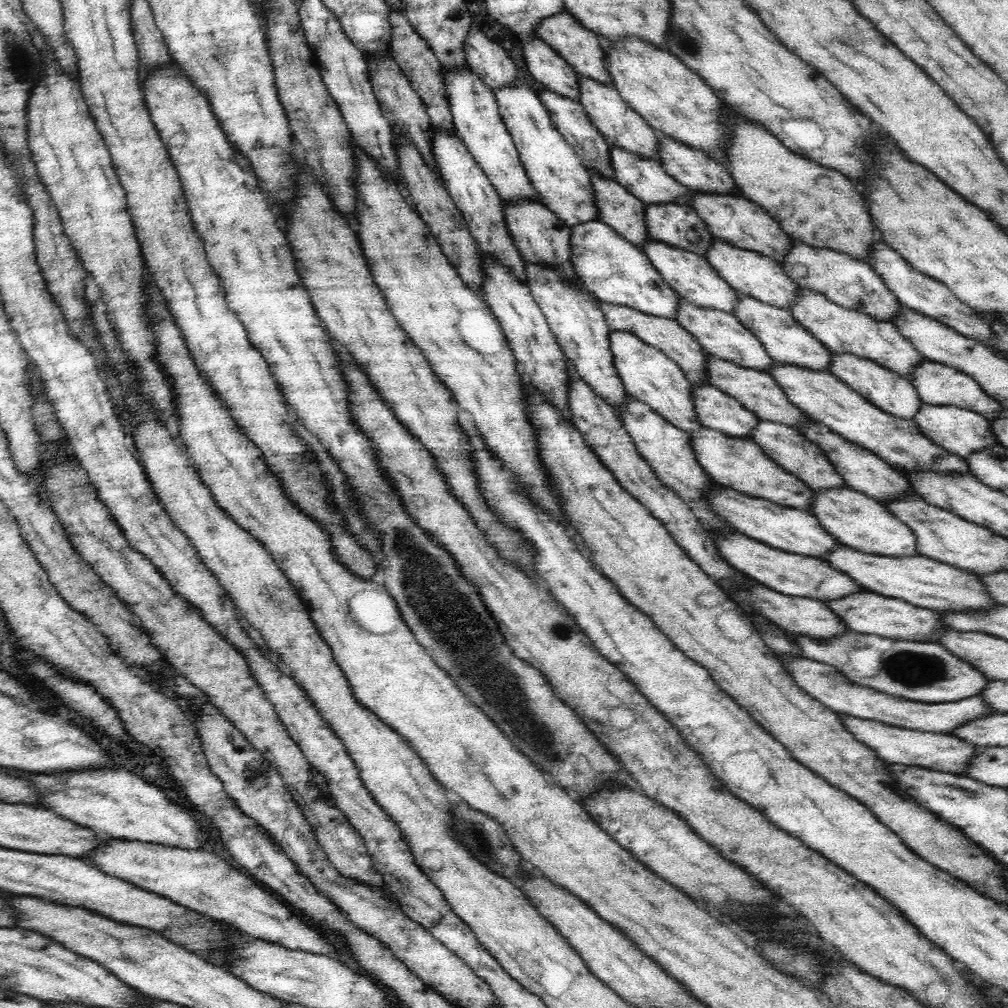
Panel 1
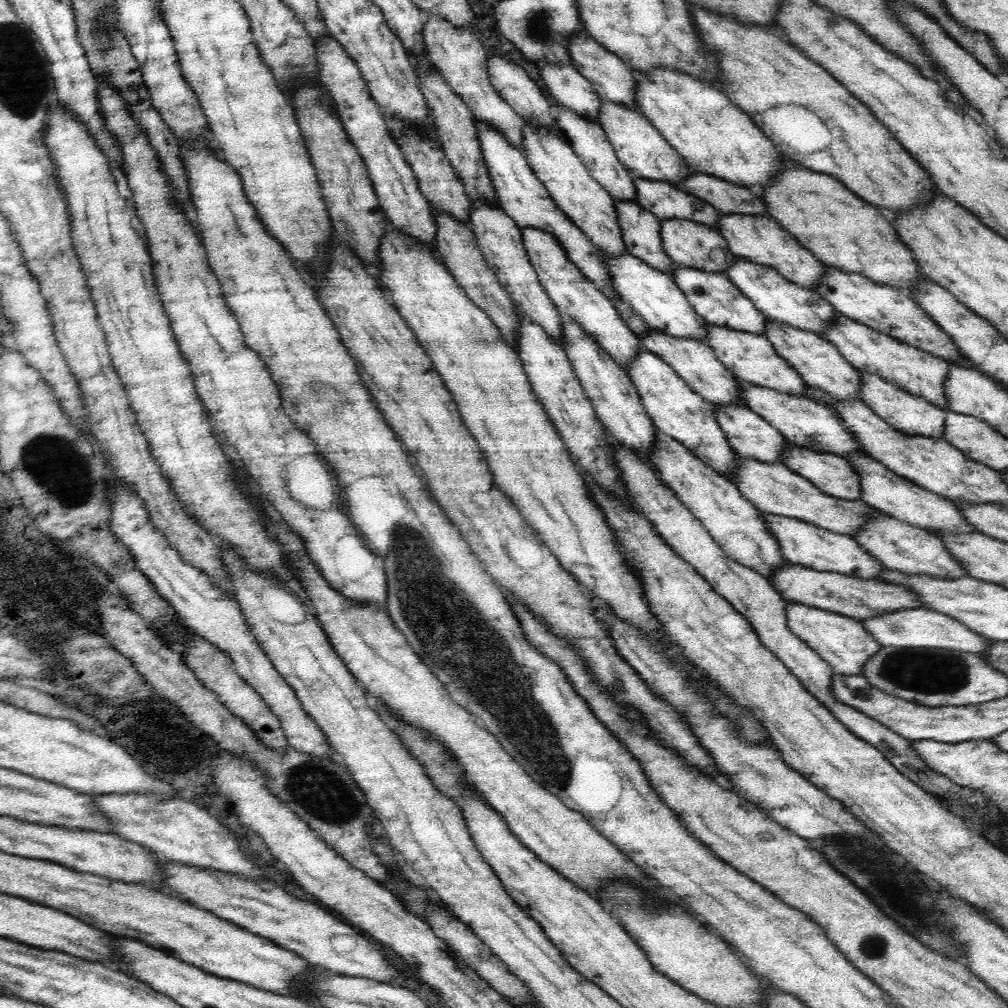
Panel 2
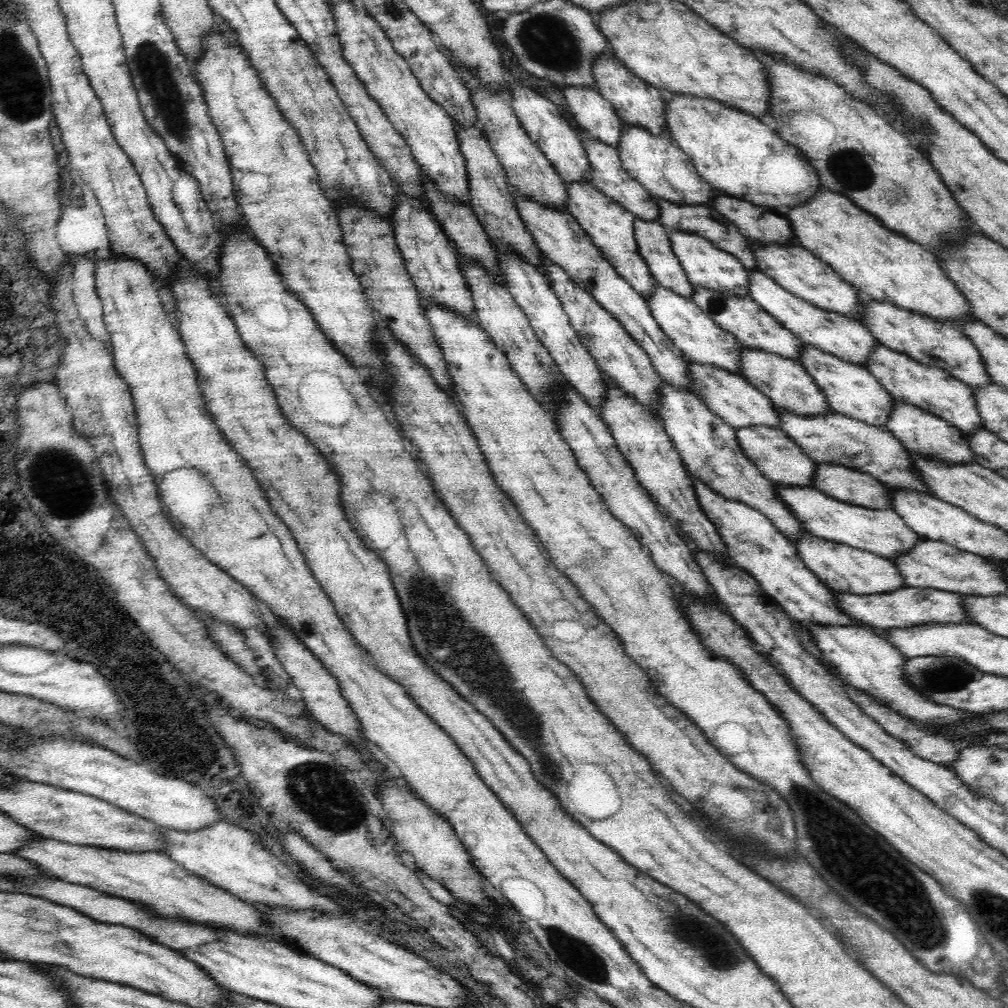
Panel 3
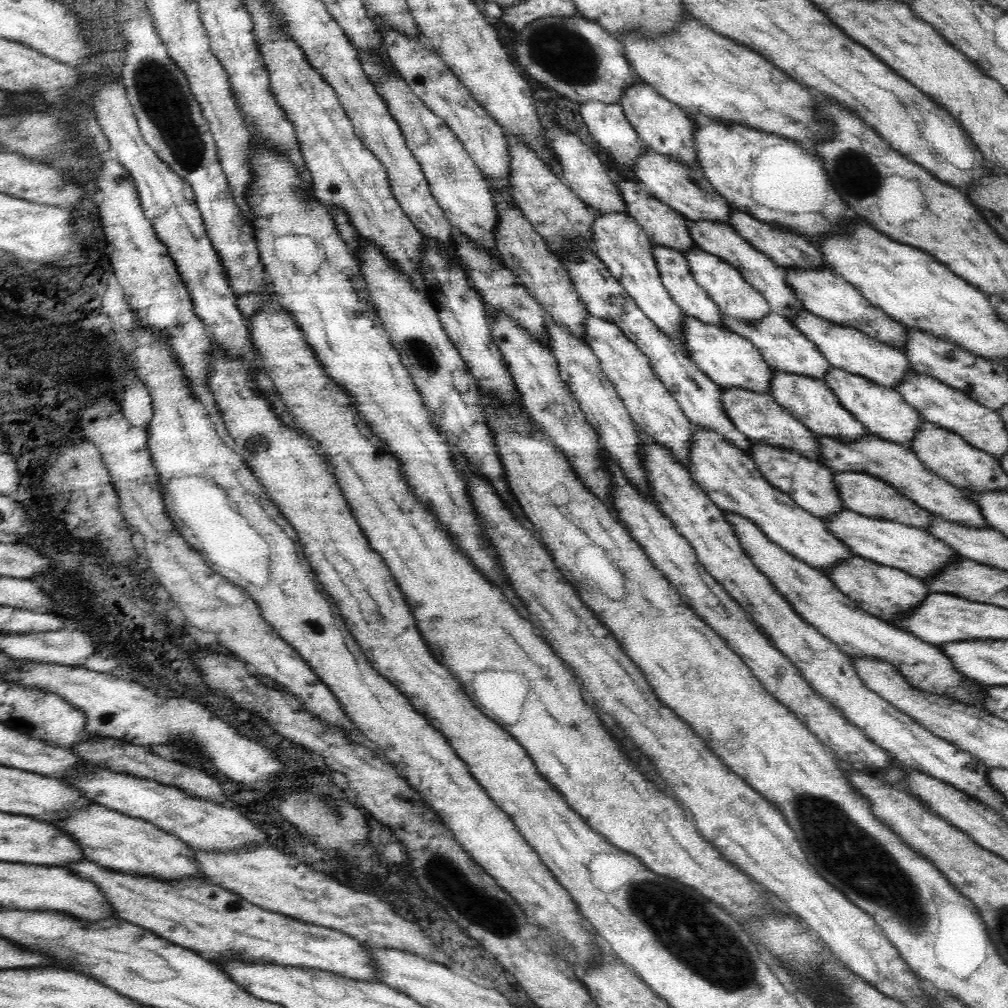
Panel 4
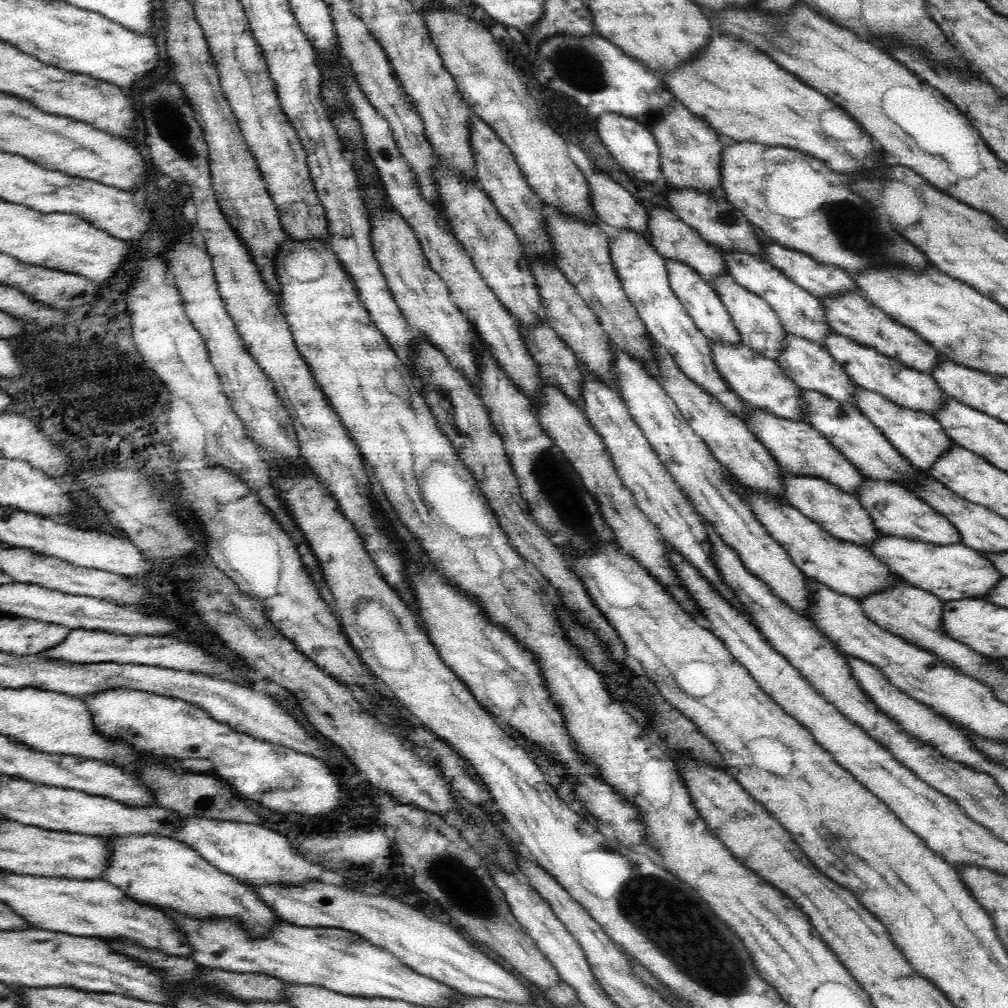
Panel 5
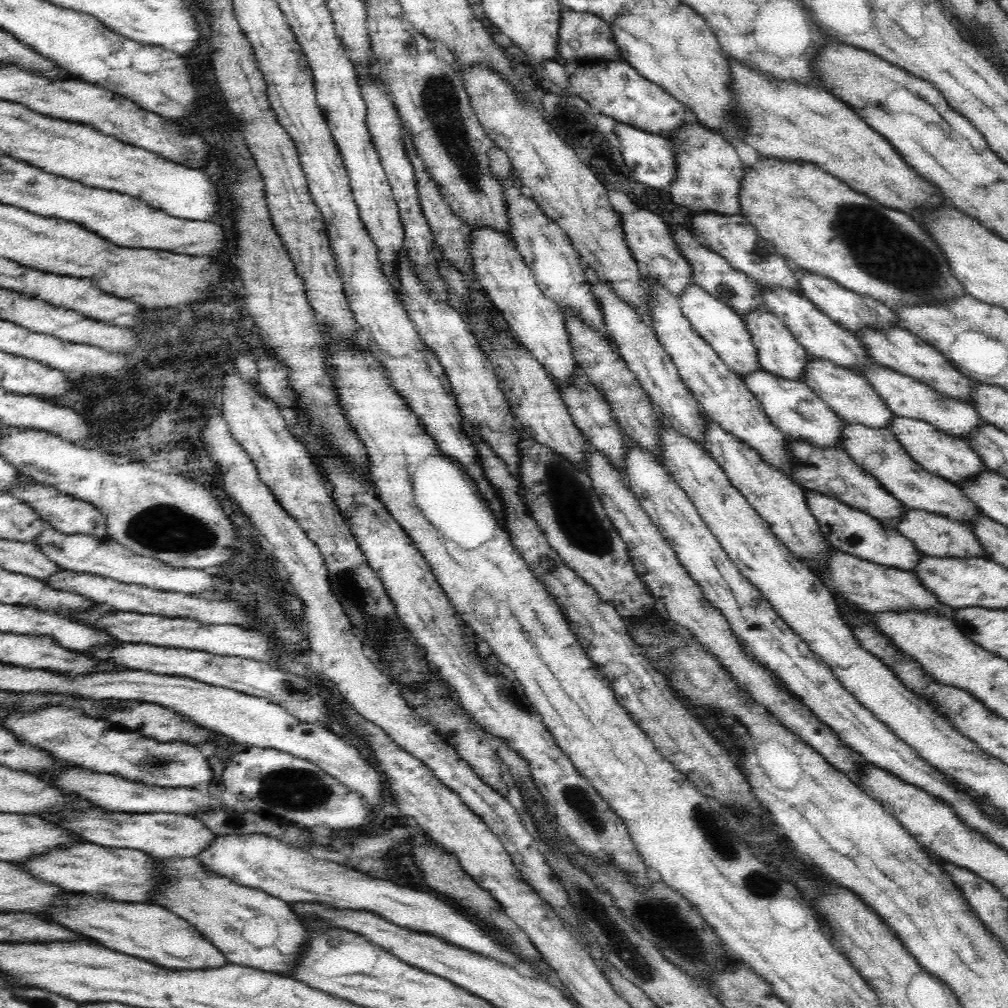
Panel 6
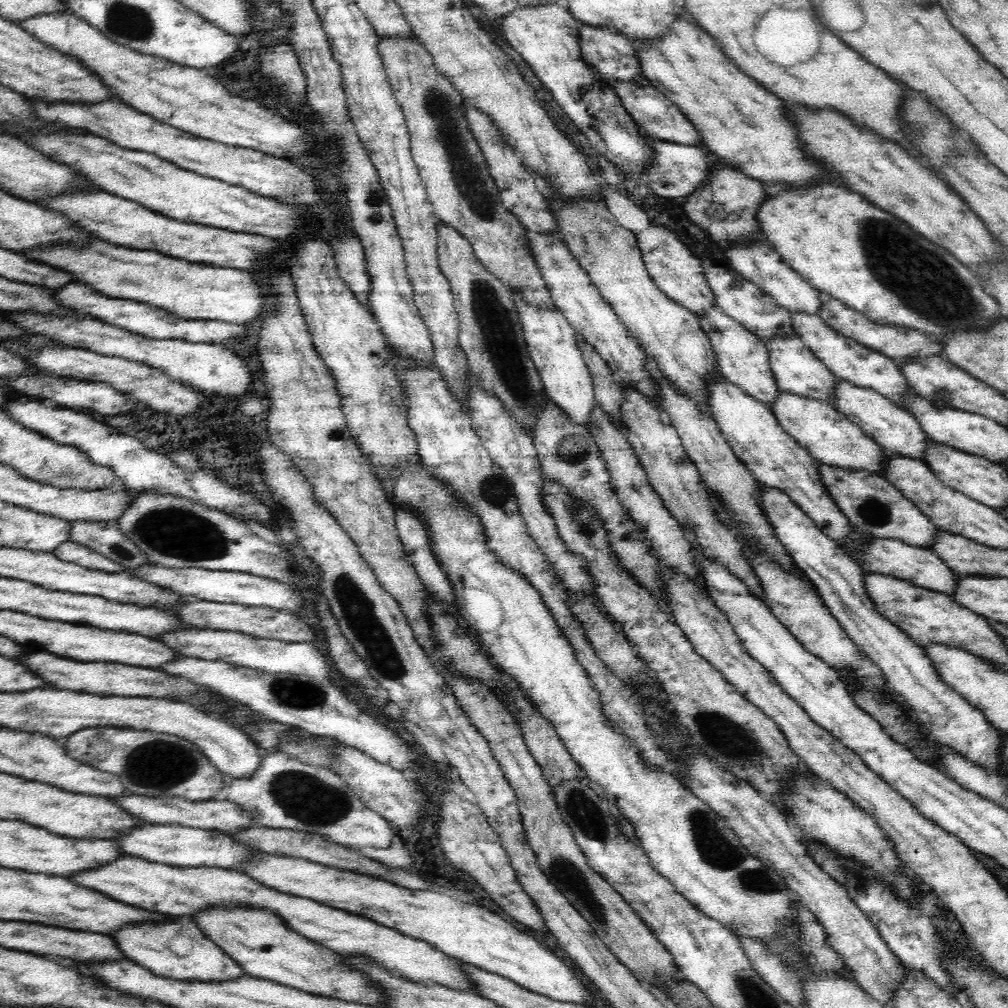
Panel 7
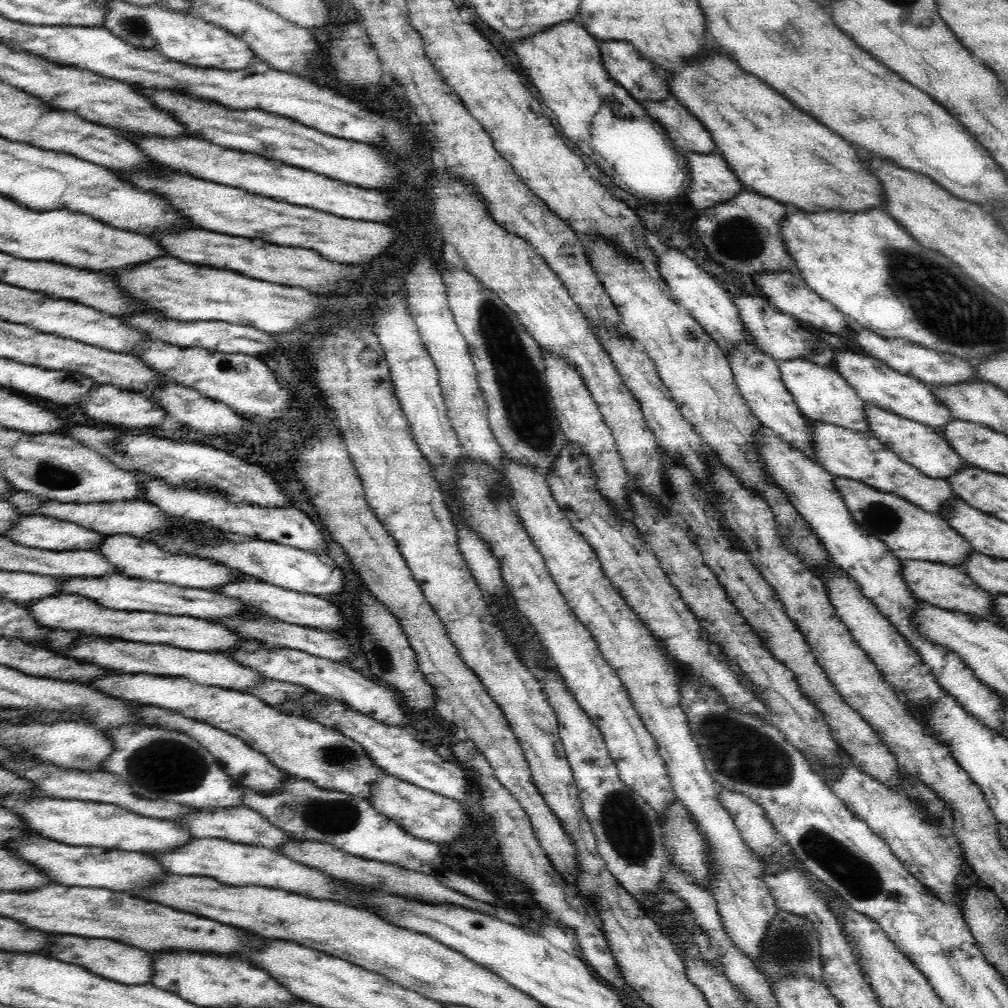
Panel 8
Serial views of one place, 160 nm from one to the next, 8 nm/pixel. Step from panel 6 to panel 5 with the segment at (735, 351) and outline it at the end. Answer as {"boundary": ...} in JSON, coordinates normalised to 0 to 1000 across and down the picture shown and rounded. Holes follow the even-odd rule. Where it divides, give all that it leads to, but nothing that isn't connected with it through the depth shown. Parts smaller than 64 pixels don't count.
{"boundary":[[[660,257],[663,276],[666,287],[677,301],[679,308],[687,314],[690,325],[698,330],[704,339],[714,342],[731,342],[735,340],[735,333],[728,321],[727,315],[724,313],[722,307],[716,302],[711,290],[700,281],[692,271],[673,258]]]}

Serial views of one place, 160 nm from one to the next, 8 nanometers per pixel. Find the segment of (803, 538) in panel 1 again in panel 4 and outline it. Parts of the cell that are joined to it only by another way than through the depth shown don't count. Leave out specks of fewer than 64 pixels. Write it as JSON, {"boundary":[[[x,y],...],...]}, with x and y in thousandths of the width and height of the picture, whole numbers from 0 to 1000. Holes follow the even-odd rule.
{"boundary":[[[845,553],[819,570],[829,583],[849,597],[856,607],[884,620],[888,620],[895,611],[905,609],[923,591],[921,581],[909,572],[855,553]]]}

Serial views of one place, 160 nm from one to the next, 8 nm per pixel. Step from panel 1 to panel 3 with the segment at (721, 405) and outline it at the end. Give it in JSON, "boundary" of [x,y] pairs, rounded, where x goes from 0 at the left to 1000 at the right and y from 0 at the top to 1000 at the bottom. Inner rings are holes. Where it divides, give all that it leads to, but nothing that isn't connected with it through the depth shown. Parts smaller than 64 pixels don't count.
{"boundary":[[[750,422],[733,425],[730,431],[740,454],[745,456],[763,477],[780,483],[810,485],[808,475],[812,460],[778,428]]]}

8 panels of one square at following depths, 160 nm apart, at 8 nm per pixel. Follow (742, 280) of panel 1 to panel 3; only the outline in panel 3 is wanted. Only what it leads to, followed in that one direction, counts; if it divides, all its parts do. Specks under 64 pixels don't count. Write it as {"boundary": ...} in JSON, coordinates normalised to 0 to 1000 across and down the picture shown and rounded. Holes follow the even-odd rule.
{"boundary":[[[756,269],[743,272],[743,294],[750,299],[762,312],[766,313],[778,325],[786,328],[800,342],[804,342],[817,350],[833,354],[843,361],[859,364],[862,354],[873,342],[863,326],[854,319],[839,313],[821,310],[790,295],[770,282]]]}

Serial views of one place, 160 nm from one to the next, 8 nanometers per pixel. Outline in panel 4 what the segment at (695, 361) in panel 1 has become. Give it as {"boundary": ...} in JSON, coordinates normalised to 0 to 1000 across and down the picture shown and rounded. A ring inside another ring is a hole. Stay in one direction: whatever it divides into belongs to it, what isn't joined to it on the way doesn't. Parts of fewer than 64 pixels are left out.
{"boundary":[[[724,385],[716,387],[715,396],[719,410],[724,412],[729,424],[744,437],[794,449],[796,453],[812,459],[816,458],[813,434],[777,406],[766,392],[754,392],[734,385]]]}

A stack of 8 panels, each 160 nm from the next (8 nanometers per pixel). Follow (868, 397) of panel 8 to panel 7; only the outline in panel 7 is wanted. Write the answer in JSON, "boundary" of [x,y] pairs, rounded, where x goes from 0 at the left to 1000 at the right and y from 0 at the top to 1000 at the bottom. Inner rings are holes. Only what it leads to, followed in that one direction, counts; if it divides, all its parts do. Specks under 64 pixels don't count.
{"boundary":[[[796,310],[785,311],[785,313],[789,331],[792,331],[796,339],[804,344],[810,355],[813,355],[825,368],[827,374],[835,379],[843,379],[850,385],[869,388],[883,396],[887,402],[900,407],[906,386],[901,382],[897,370],[892,366],[891,359],[824,326],[817,321],[813,313],[804,313],[802,311]]]}

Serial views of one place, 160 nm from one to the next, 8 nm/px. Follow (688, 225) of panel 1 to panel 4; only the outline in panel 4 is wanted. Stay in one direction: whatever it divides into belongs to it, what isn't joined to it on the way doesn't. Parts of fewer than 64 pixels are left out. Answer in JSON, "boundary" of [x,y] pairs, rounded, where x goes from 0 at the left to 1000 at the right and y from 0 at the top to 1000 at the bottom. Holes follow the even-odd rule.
{"boundary":[[[690,246],[679,252],[690,280],[700,289],[700,292],[711,302],[717,312],[724,316],[738,320],[751,320],[765,310],[761,298],[756,291],[743,283],[732,267],[720,261],[717,256],[697,250]]]}

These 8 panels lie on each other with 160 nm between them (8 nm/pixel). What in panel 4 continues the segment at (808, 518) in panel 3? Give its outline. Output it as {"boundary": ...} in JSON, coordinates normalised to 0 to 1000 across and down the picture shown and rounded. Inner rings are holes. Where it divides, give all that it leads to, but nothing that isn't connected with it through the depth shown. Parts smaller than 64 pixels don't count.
{"boundary":[[[839,505],[830,511],[823,511],[818,521],[821,526],[834,536],[849,553],[855,553],[865,558],[883,563],[893,564],[917,579],[927,577],[929,572],[944,559],[956,555],[938,538],[931,536],[921,527],[893,520],[889,517],[866,515]]]}

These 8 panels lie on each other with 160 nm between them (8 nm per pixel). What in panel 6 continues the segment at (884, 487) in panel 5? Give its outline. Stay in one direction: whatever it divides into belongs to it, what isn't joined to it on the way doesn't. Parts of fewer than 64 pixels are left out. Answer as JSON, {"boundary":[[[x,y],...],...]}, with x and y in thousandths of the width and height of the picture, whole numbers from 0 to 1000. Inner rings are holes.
{"boundary":[[[901,505],[888,525],[904,536],[909,546],[921,553],[946,553],[946,555],[976,553],[976,555],[984,555],[975,546],[962,522],[954,521],[950,517],[942,516],[940,513],[929,509]]]}

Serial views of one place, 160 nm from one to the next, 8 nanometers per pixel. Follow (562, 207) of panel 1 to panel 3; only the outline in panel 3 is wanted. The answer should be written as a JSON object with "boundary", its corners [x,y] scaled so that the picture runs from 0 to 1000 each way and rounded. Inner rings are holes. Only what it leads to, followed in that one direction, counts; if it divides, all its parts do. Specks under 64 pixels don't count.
{"boundary":[[[565,182],[561,183],[561,186],[563,191],[563,207],[564,211],[572,218],[579,230],[582,230],[587,242],[607,262],[613,273],[623,279],[627,287],[644,302],[651,280],[633,249],[633,241],[629,233],[629,219],[632,216],[618,204],[599,194],[585,182]]]}

